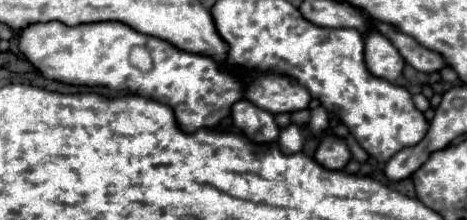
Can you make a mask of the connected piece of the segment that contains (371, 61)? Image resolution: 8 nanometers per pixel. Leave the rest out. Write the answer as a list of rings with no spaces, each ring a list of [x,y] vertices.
[[[380,32],[368,34],[364,44],[364,60],[368,70],[378,78],[394,82],[402,74],[402,68],[406,64],[396,46]]]

